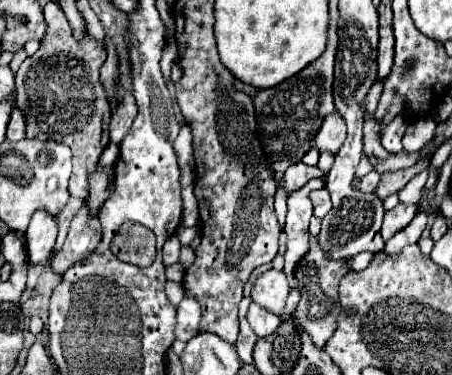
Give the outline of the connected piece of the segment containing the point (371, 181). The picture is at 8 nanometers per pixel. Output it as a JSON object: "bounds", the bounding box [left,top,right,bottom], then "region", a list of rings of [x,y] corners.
{"bounds":[358,171,380,193],"region":[[[370,171],[366,177],[362,177],[362,179],[360,179],[358,189],[360,189],[360,191],[364,191],[364,193],[372,193],[372,191],[376,191],[378,181],[380,181],[380,173],[378,173],[378,171]]]}

